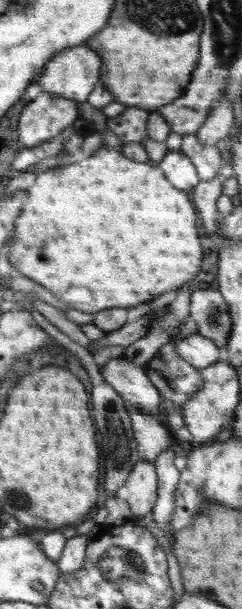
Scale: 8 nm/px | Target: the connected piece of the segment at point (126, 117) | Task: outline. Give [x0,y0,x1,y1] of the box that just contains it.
[106,107,150,144]

